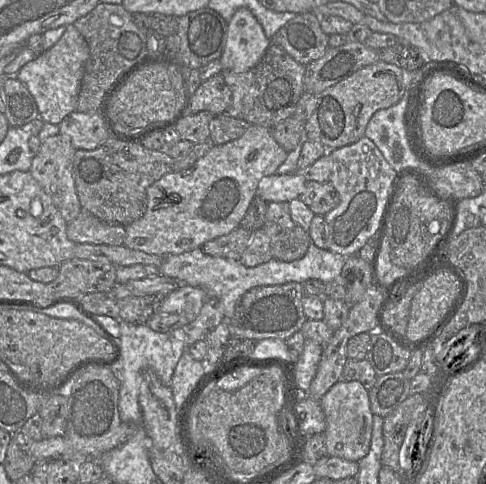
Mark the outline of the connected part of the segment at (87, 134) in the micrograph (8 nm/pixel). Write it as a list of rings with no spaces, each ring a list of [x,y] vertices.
[[[98,112],[70,113],[59,123],[59,134],[69,136],[77,150],[94,150],[108,140],[106,128]]]

